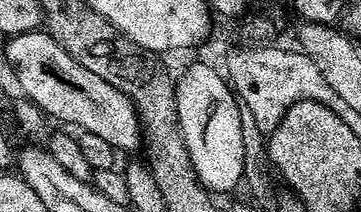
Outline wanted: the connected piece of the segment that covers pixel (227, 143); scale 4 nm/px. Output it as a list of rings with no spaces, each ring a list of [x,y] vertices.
[[[206,63],[192,64],[182,76],[177,76],[174,88],[178,125],[182,128],[190,161],[202,186],[211,193],[230,191],[244,179],[242,170],[246,158],[242,126],[235,100],[226,99],[226,93],[228,95],[228,83],[223,72]]]

